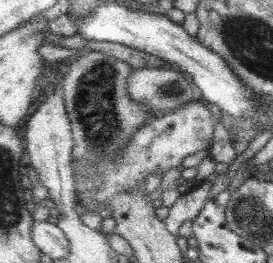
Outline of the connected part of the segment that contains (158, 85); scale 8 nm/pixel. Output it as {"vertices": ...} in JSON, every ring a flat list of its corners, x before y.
{"vertices":[[176,68,133,69,127,77,127,94,160,114,197,97,190,77]]}

